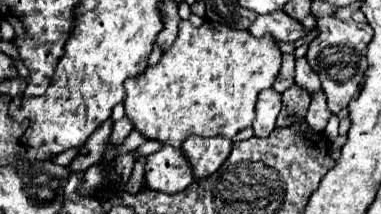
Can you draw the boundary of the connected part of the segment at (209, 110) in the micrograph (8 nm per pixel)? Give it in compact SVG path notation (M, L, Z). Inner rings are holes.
M182 20L182 22L180 22L180 32L178 32L178 38L176 38L174 46L162 54L160 62L158 62L156 66L146 68L144 74L140 74L138 78L128 78L128 80L124 82L124 86L126 86L126 100L124 100L124 104L126 104L126 116L132 118L136 130L140 130L144 136L148 136L150 140L160 140L160 142L170 144L170 146L182 146L182 142L184 142L188 136L192 136L192 134L196 134L196 136L216 136L216 134L222 134L222 136L226 136L226 138L232 138L238 130L252 126L254 116L256 116L256 112L254 112L256 96L258 96L260 90L272 88L274 80L278 78L280 64L282 64L282 52L280 52L280 48L278 48L276 40L270 38L270 34L266 34L266 36L262 36L262 38L254 38L248 30L232 30L232 28L222 26L222 24L218 24L218 22L204 22L200 28L194 28L188 20Z

